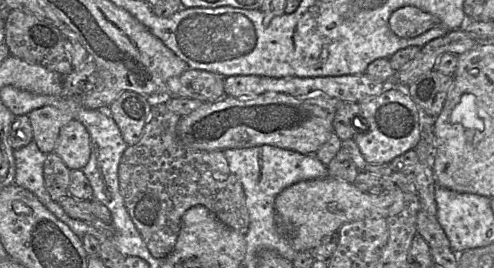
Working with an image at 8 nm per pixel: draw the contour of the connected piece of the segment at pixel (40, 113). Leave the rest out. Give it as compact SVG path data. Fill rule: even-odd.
M51 105L34 109L27 116L32 127L33 141L44 154L54 151L61 128L74 119L72 113Z

